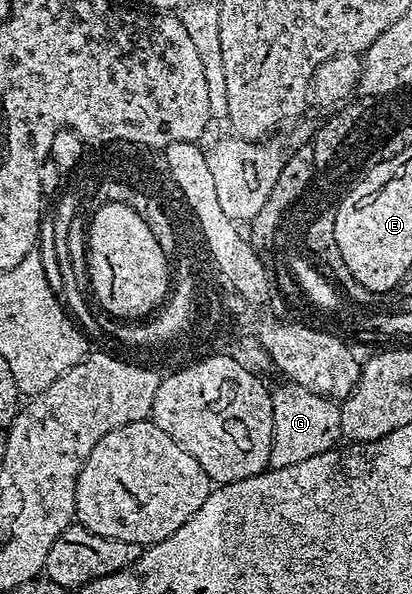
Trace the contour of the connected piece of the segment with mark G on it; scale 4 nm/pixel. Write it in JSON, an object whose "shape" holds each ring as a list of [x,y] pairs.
{"shape":[[[283,384],[271,390],[274,431],[268,463],[273,469],[294,467],[294,463],[302,463],[313,455],[322,455],[322,451],[337,448],[342,441],[342,419],[337,402],[314,391],[306,391],[301,385]]]}

